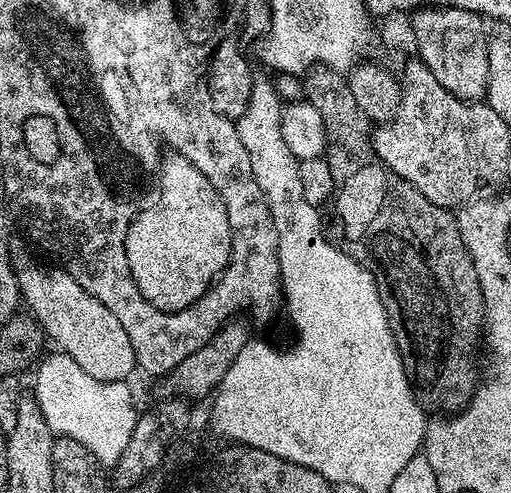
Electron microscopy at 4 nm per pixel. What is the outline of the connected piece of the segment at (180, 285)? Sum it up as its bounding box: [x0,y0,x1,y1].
[126,151,232,313]

